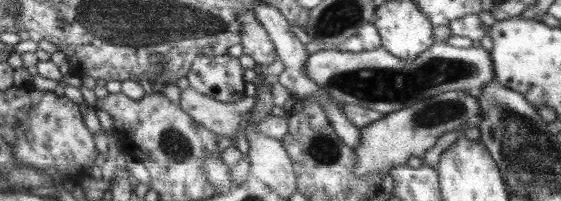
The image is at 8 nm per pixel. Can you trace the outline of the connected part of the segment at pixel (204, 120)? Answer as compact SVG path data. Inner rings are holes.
M190 86L181 93L182 98L178 104L192 119L208 130L232 139L234 144L238 139L237 132L242 116L255 105L251 91L242 99L232 103L216 101Z

